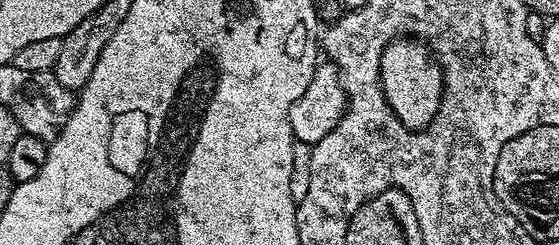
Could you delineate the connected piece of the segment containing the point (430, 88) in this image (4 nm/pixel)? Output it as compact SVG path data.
M401 37L395 43L389 43L379 55L378 86L398 121L402 121L402 125L410 131L430 126L432 118L438 113L444 92L444 74L440 71L440 64L430 61L427 46L412 37Z

